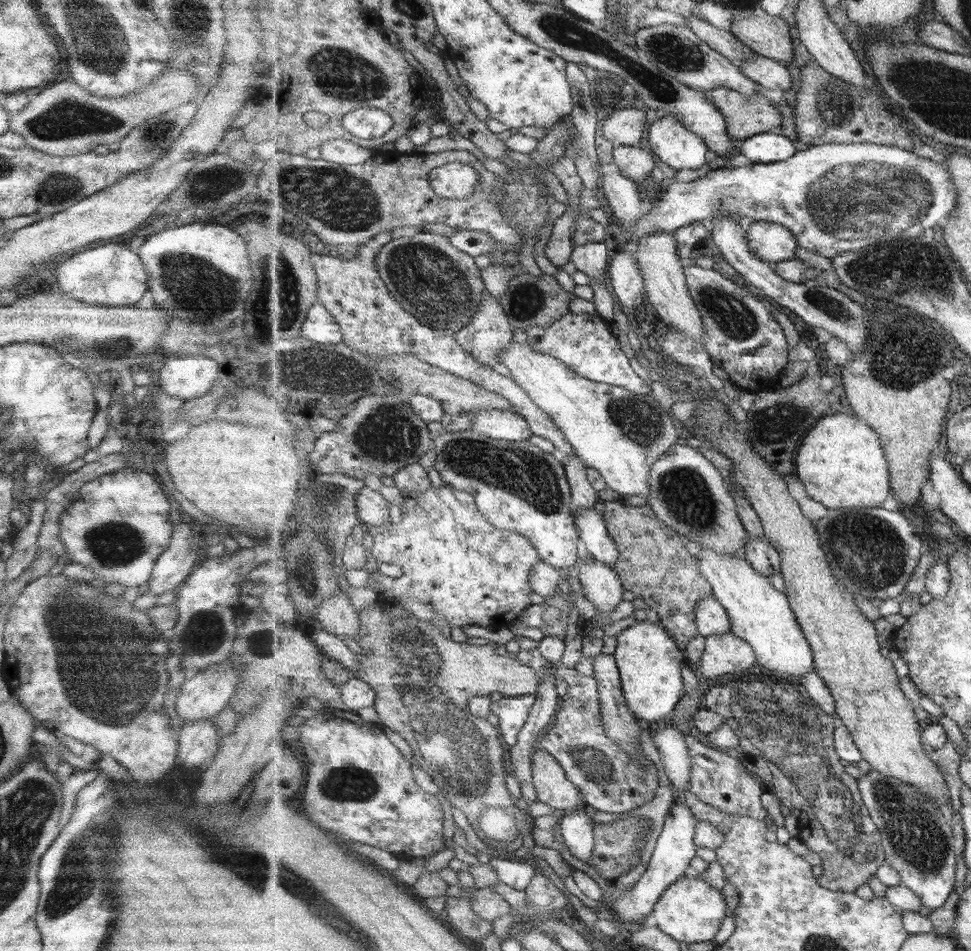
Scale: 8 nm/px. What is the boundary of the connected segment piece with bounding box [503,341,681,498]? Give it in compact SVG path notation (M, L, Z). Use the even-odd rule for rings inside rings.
M526 343L511 344L503 355L503 362L529 396L557 423L567 441L573 445L585 466L599 470L608 486L620 496L643 495L648 498L650 491L650 470L655 462L681 442L677 436L679 423L673 413L665 410L650 394L635 394L625 388L589 380L573 372L561 360L537 352Z

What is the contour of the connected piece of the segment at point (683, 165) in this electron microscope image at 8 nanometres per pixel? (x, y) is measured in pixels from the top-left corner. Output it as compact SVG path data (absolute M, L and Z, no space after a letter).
M671 114L654 120L647 135L648 146L662 161L676 171L697 169L707 164L710 149L677 116Z

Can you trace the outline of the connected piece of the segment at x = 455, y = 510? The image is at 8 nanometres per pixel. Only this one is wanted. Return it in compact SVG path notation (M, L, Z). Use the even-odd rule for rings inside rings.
M447 484L431 487L426 492L412 492L412 496L406 497L402 512L403 519L397 525L366 526L374 540L370 556L375 557L378 563L396 564L403 570L403 575L397 579L384 578L375 573L370 576L368 588L377 592L379 600L392 604L415 597L429 603L438 615L444 615L451 627L461 628L469 624L495 631L509 629L513 621L533 605L529 598L529 592L533 591L529 577L534 566L543 561L539 551L526 536L491 524L477 508L472 494Z

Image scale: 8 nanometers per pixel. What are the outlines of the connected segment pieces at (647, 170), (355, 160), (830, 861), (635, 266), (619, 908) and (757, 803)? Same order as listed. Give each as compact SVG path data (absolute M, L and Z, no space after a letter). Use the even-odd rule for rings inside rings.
M612 145L611 153L614 155L614 164L626 178L643 184L656 173L654 154L647 151L635 145Z
M344 138L328 140L321 145L320 151L322 160L349 166L364 164L367 160L371 160L376 153L363 148L356 141Z
M761 667L760 672L749 673L748 670L745 672L740 672L739 675L732 674L735 676L735 680L723 683L723 685L710 686L709 691L705 697L704 709L711 710L724 716L724 722L733 727L733 730L738 734L740 738L740 749L751 756L763 756L770 761L770 765L773 767L774 780L772 783L771 790L782 800L785 805L786 811L795 812L800 821L798 823L800 833L797 834L797 838L801 840L810 850L816 852L820 855L822 859L822 875L818 878L819 884L822 884L825 888L831 890L839 890L841 892L855 892L859 886L867 884L871 880L871 876L876 876L878 874L879 868L887 863L886 860L886 849L883 846L883 833L879 830L878 824L872 819L870 815L870 810L864 803L862 793L858 787L858 780L853 778L851 774L845 772L845 766L841 764L841 757L838 755L837 748L834 741L834 732L837 726L841 723L837 714L827 714L823 711L821 706L815 703L815 700L809 695L807 688L803 686L800 682L795 684L794 682L789 682L785 678L779 678L779 676L771 676L767 674L768 670Z
M634 252L617 253L610 261L609 275L619 305L631 315L637 306L643 304L646 295L644 276Z
M673 799L673 804L669 809L670 816L667 816L658 836L652 856L648 861L649 868L641 875L641 878L623 895L617 899L607 897L604 892L603 902L611 906L611 910L617 912L623 922L642 923L647 916L652 915L655 905L662 899L664 892L677 882L681 877L690 874L689 864L697 856L697 845L693 842L695 836L695 826L698 819L688 804L683 800Z
M705 733L689 734L686 738L692 756L690 791L699 800L713 805L729 816L750 816L770 822L769 811L762 803L763 793L770 791L769 785L743 766L739 758L711 746L705 738Z

